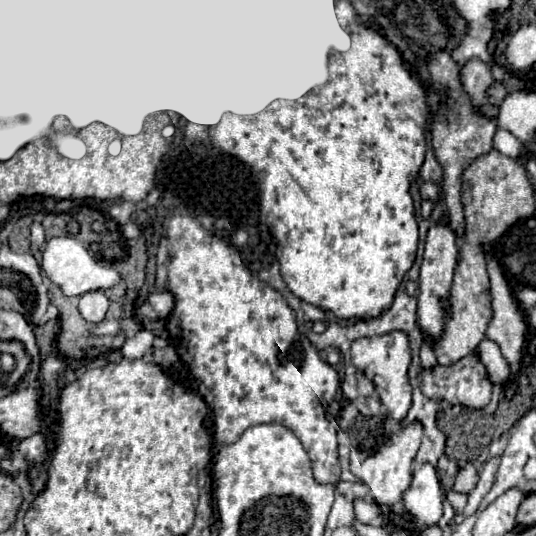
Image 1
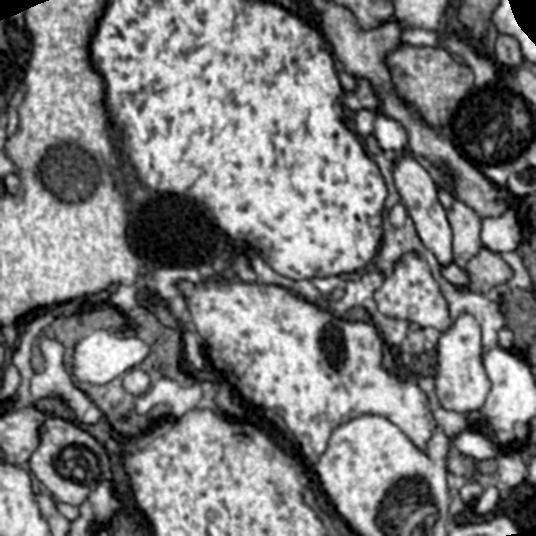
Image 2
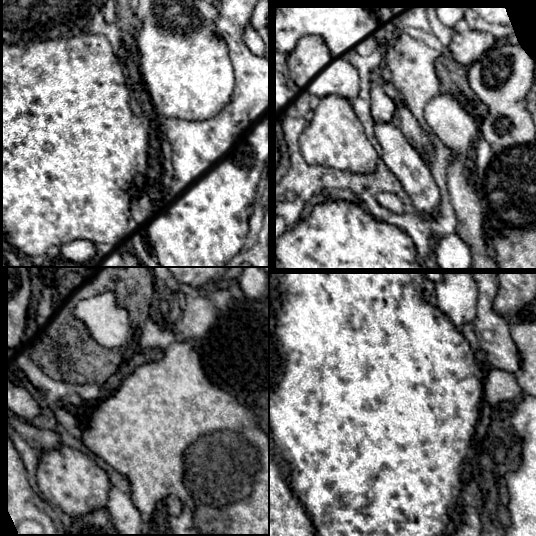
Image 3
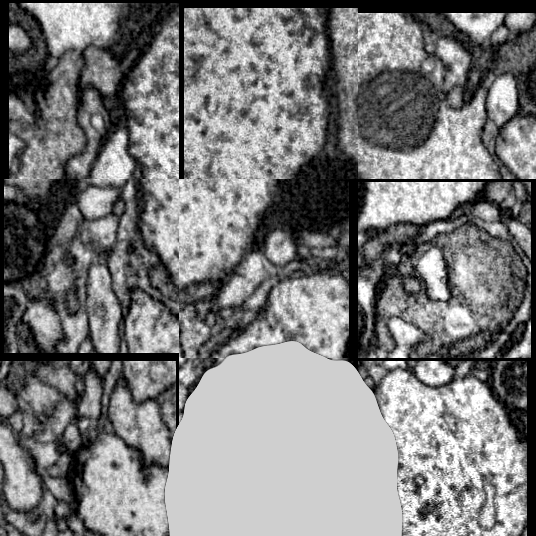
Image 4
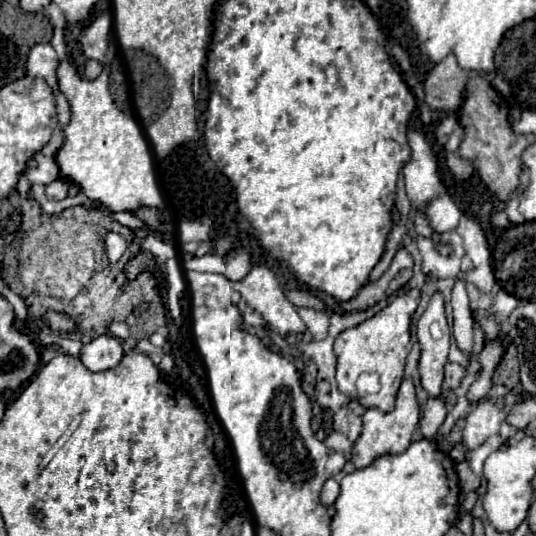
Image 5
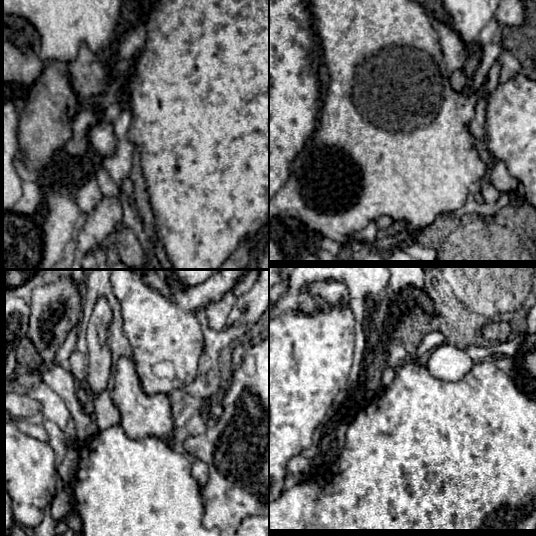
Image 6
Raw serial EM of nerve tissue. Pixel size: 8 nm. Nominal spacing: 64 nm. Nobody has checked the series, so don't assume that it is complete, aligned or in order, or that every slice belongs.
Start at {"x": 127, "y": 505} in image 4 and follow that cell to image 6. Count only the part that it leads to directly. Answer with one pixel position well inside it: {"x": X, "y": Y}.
{"x": 142, "y": 513}

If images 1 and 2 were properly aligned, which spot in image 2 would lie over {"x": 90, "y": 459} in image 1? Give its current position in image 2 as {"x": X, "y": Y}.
{"x": 195, "y": 520}

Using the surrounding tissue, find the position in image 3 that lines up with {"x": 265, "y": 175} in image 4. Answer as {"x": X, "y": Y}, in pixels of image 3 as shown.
{"x": 311, "y": 356}

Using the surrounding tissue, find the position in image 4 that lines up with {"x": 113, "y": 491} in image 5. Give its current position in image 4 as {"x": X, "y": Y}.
{"x": 417, "y": 508}

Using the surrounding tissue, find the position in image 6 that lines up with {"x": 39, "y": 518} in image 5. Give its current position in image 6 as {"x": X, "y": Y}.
{"x": 499, "y": 523}

